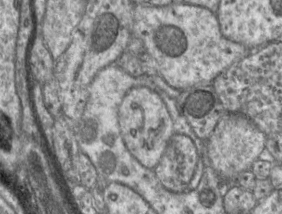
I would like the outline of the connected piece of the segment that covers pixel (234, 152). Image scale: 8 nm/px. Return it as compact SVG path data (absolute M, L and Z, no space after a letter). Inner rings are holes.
M226 112L218 121L210 137L205 141L208 157L223 182L233 182L243 171L251 170L253 163L265 155L266 135L255 123L241 114Z

